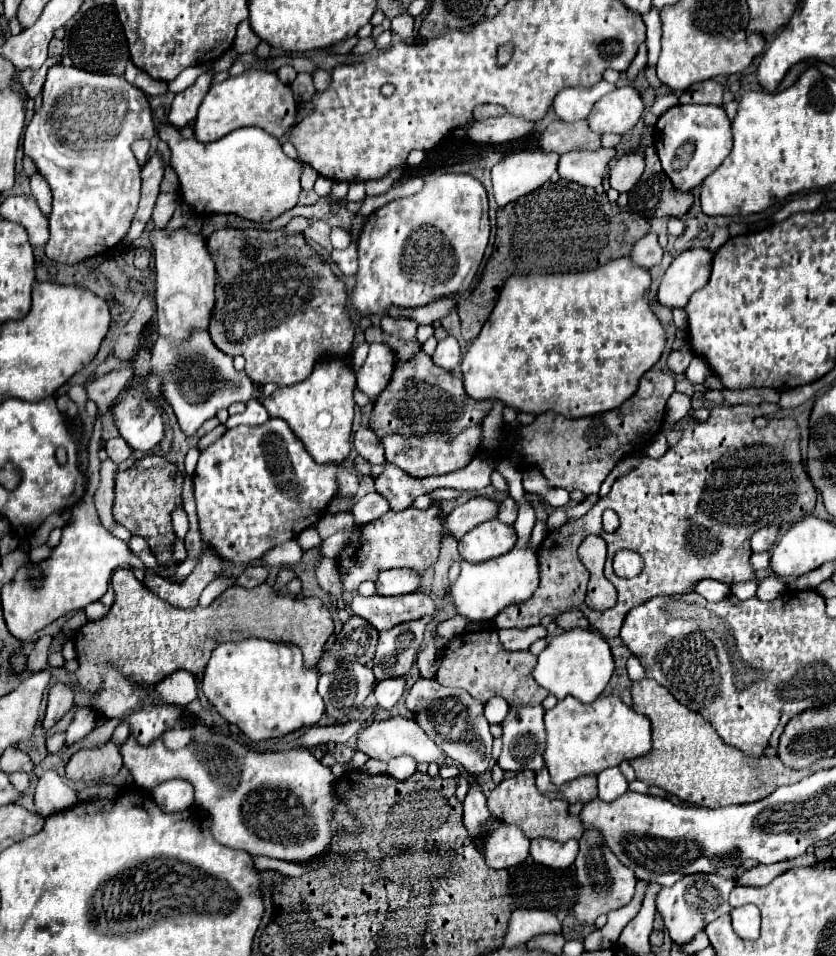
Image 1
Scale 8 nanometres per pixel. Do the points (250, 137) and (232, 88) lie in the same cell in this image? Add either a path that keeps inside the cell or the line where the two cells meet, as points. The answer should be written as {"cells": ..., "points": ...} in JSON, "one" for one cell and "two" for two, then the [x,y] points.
{"cells":"two","points":[[194,137],[201,143],[215,142],[234,130],[248,126],[257,126],[269,132],[272,136],[279,138]]}

